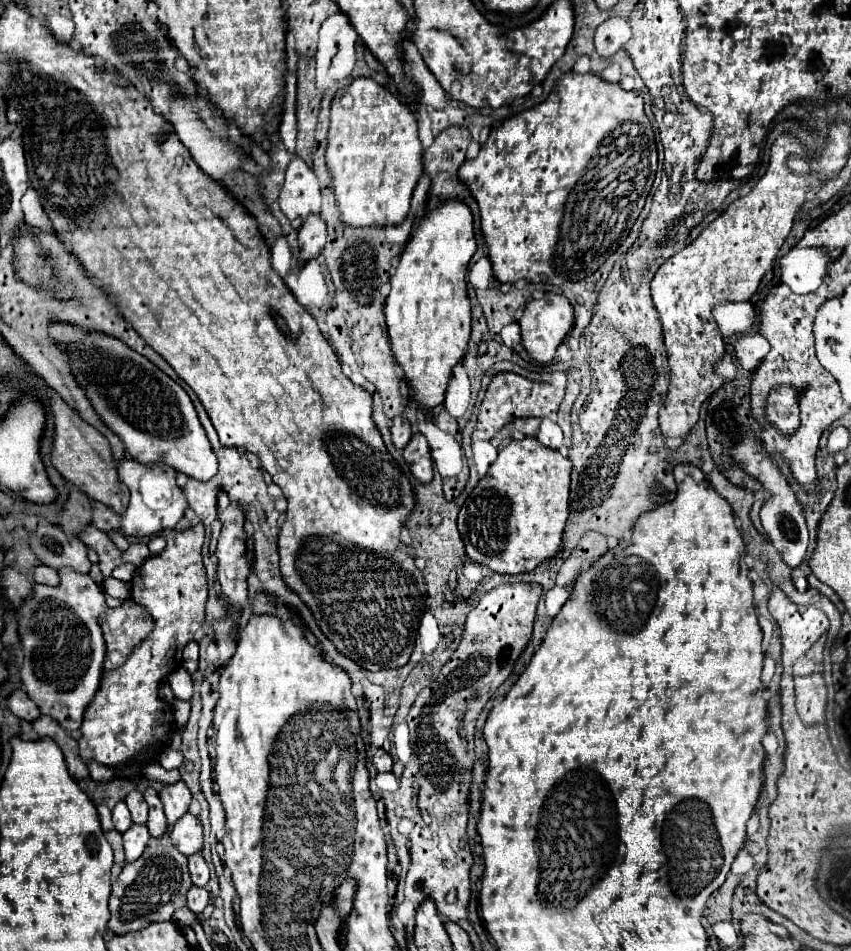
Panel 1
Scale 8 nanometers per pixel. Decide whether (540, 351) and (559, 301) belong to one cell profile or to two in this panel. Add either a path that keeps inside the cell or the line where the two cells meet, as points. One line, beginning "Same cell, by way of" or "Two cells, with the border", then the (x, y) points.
Same cell, by way of (549, 343), (542, 330)

